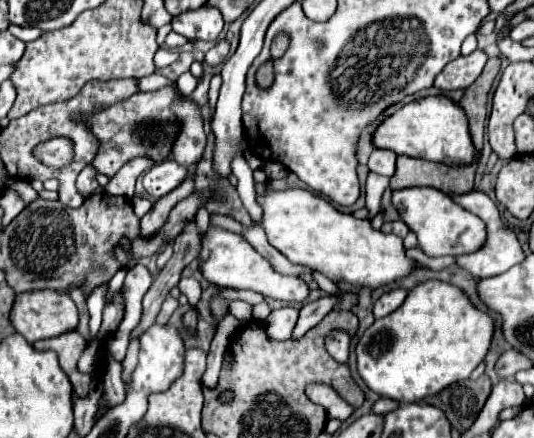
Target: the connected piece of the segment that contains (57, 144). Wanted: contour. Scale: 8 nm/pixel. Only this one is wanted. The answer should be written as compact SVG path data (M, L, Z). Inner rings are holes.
M48 140L46 144L40 144L36 148L36 156L38 160L42 160L46 166L62 166L70 162L72 156L72 148L68 140Z

